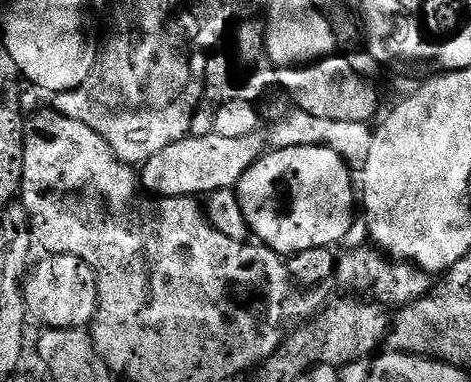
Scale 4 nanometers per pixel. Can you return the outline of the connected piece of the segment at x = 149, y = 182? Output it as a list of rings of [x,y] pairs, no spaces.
[[[212,132],[193,137],[186,136],[175,144],[167,144],[163,152],[155,152],[155,156],[143,163],[139,170],[139,181],[148,193],[162,198],[188,198],[208,196],[217,190],[236,187],[243,172],[254,166],[267,150],[267,138],[261,132],[239,138],[219,136]]]

